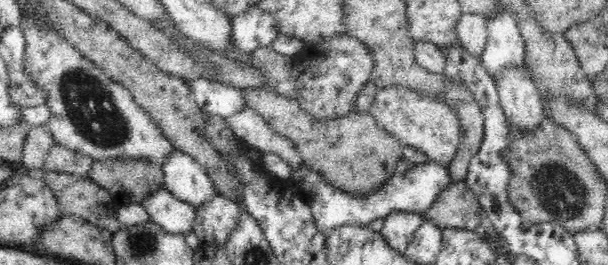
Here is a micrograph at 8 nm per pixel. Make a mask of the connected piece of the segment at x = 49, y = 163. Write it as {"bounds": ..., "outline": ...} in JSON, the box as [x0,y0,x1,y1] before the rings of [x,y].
{"bounds":[43,144,95,177],"outline":[[[54,144],[50,148],[43,170],[64,172],[82,177],[91,172],[94,162],[95,160],[89,156],[83,156],[82,153]]]}

